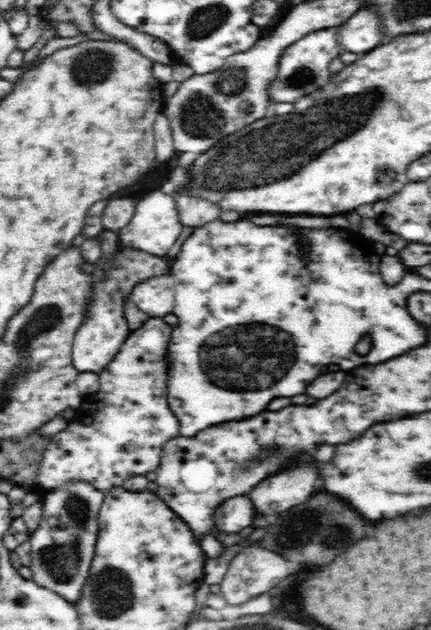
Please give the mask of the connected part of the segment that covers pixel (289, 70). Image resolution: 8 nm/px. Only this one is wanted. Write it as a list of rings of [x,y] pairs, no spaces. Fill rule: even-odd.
[[[337,27],[309,33],[295,44],[287,46],[279,58],[279,73],[277,79],[268,88],[268,97],[274,103],[294,103],[311,92],[323,88],[322,86],[327,85],[333,76],[329,72],[330,63],[339,57],[342,51],[337,39]]]

